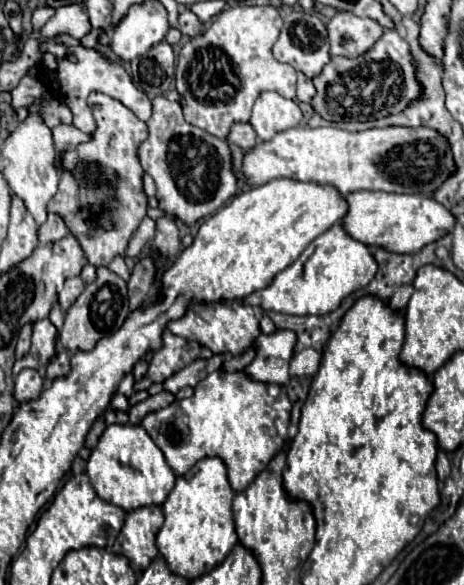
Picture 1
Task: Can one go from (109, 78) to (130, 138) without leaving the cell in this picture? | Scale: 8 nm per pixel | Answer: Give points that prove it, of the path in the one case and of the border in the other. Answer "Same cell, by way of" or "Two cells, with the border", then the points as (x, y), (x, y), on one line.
Two cells, with the border (87, 98), (94, 92), (109, 95), (111, 98), (115, 98), (115, 100), (119, 100), (125, 106), (130, 107), (135, 116), (146, 123)

